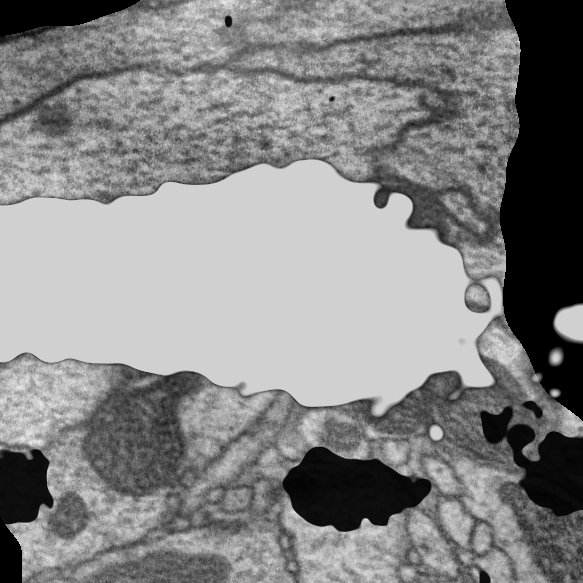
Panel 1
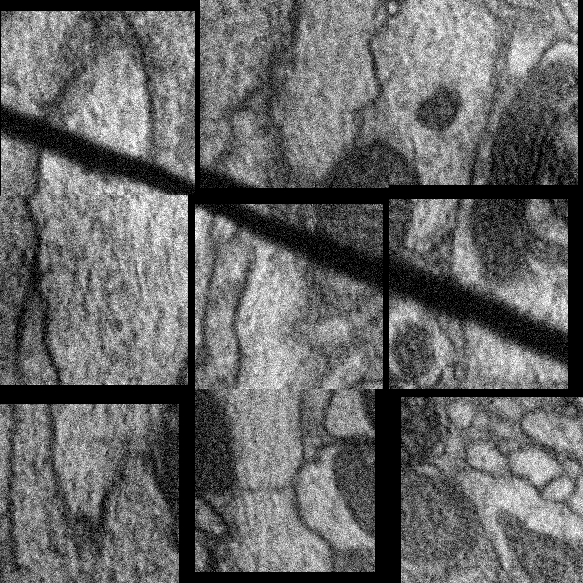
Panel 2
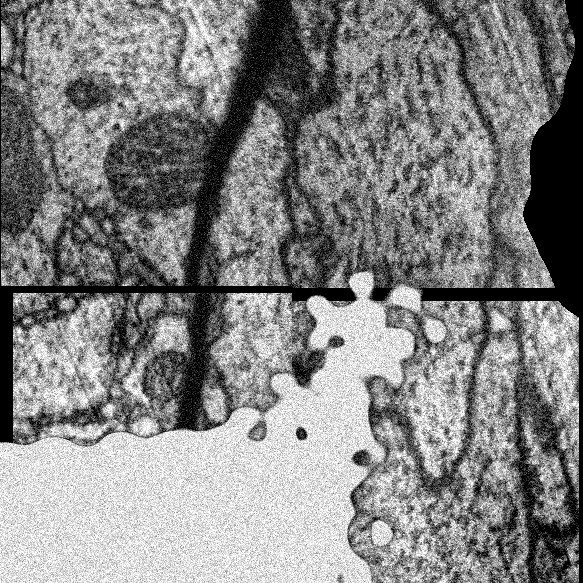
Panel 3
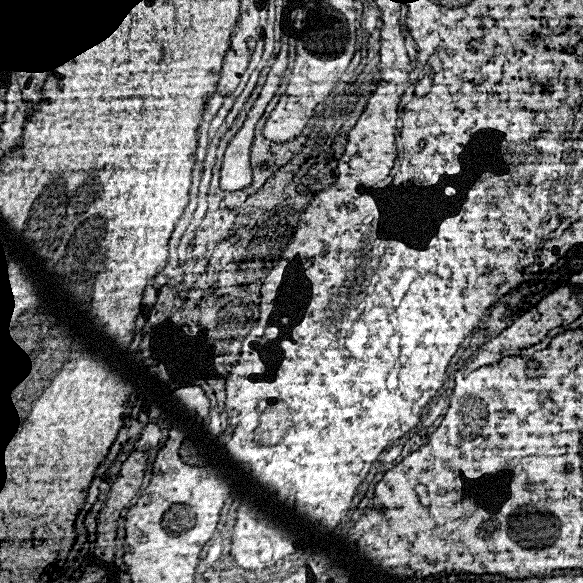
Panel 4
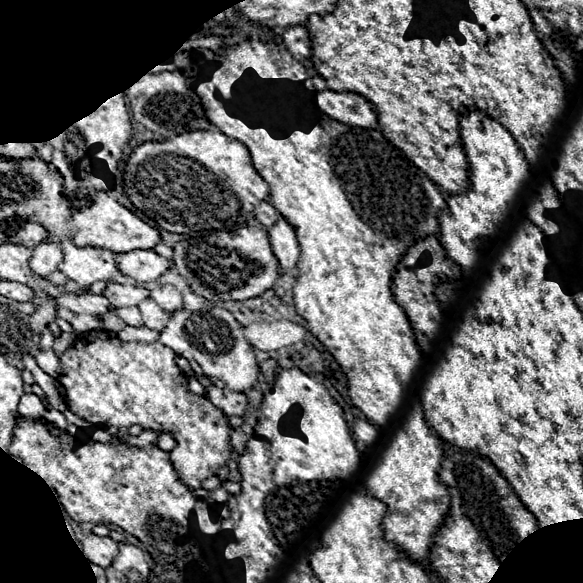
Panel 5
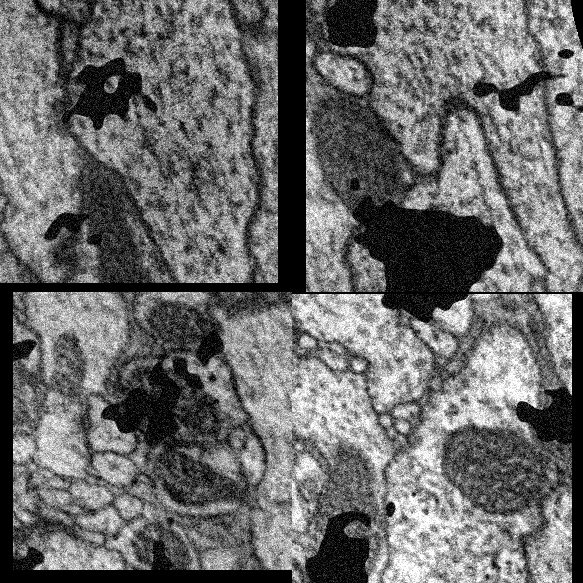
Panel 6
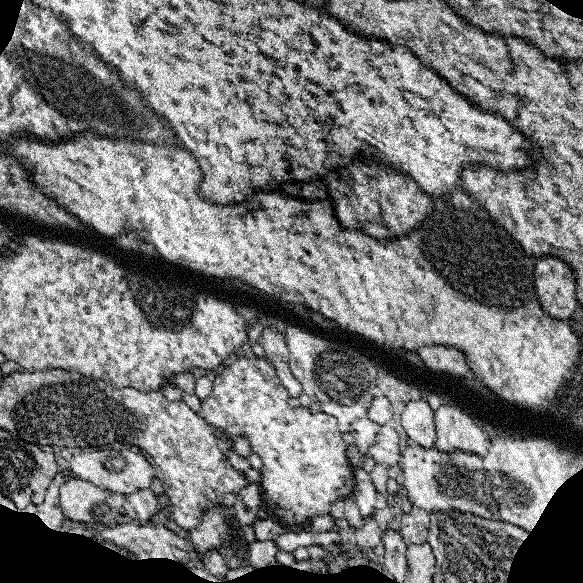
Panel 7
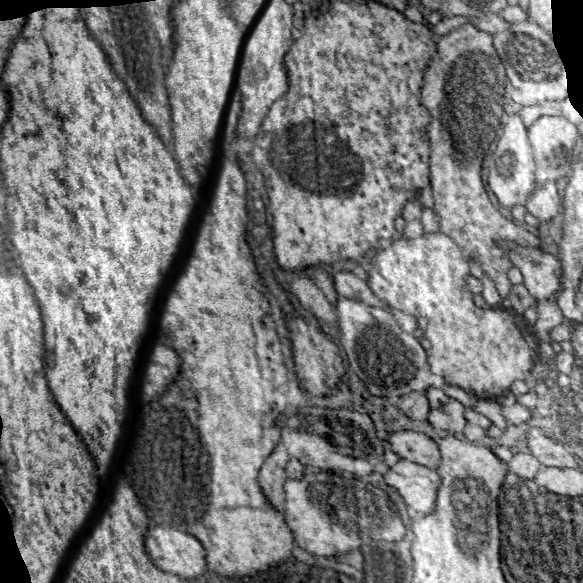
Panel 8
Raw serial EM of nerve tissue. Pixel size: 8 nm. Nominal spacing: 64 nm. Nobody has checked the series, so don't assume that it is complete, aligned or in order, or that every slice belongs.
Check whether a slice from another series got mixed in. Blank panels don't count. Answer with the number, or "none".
4

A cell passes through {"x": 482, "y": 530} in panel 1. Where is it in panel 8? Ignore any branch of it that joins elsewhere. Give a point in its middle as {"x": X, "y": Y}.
{"x": 526, "y": 466}

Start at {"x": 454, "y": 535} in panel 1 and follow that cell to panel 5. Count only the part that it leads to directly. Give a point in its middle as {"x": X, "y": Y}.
{"x": 82, "y": 265}

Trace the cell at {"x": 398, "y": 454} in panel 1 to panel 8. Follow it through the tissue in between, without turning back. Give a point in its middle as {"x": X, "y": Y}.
{"x": 415, "y": 405}

